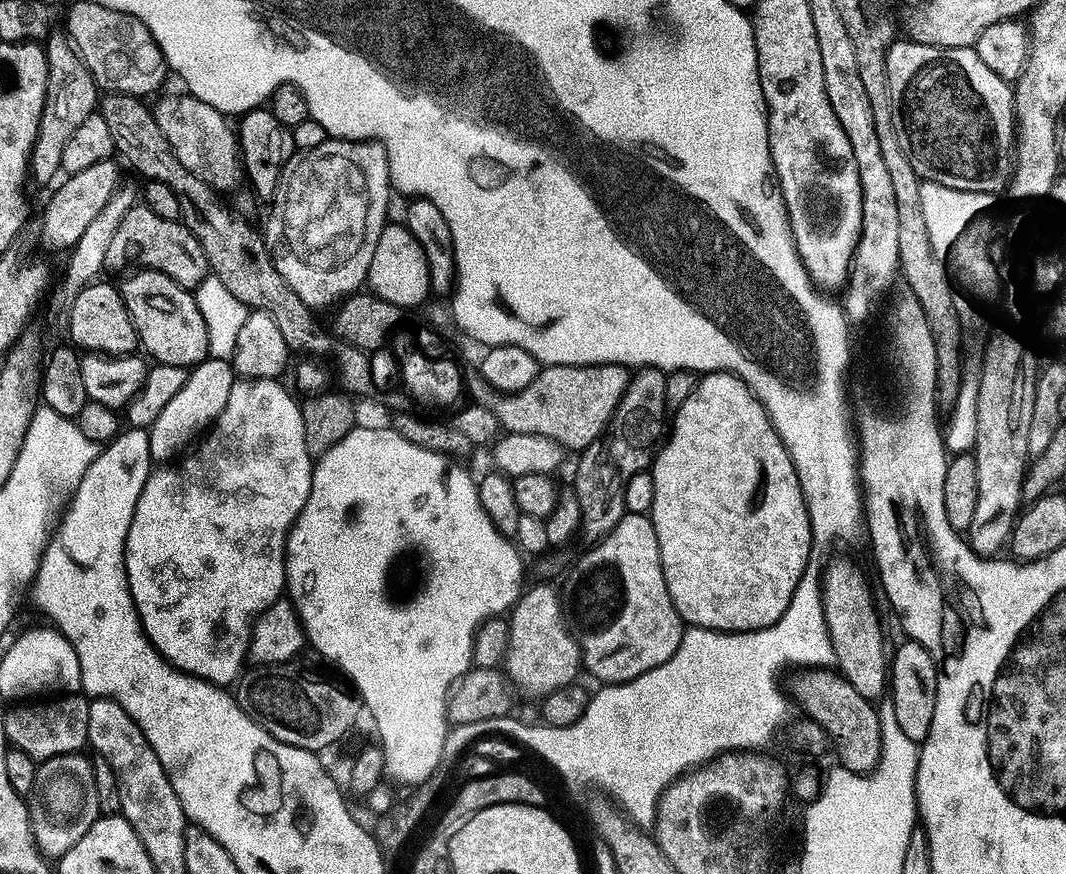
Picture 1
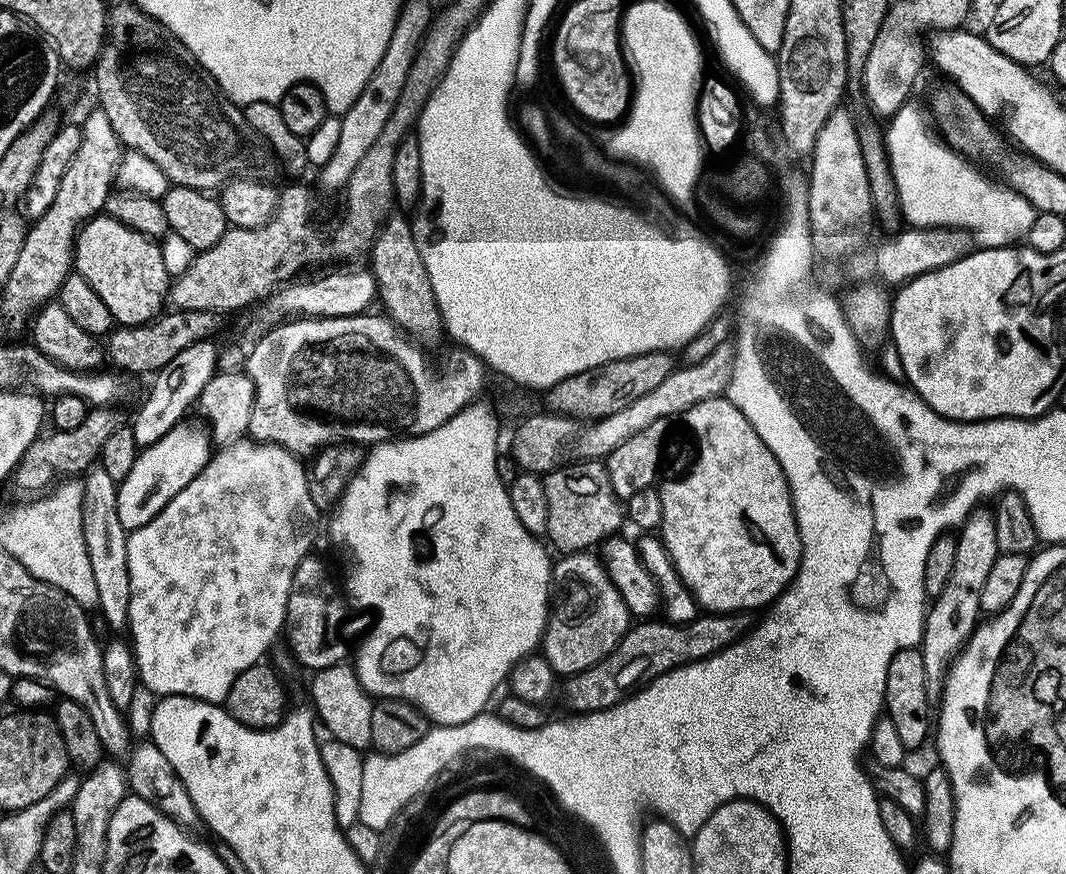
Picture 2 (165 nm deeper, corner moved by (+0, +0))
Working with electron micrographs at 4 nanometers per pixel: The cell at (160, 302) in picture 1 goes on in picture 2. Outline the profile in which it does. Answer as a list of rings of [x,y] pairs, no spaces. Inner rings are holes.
[[[101,214],[82,228],[75,242],[75,271],[106,302],[113,321],[125,328],[151,324],[169,299],[173,277],[168,275],[163,247],[153,237]]]

